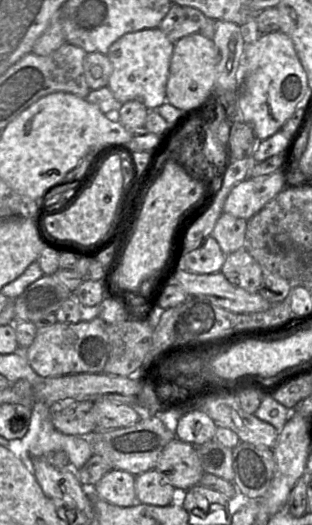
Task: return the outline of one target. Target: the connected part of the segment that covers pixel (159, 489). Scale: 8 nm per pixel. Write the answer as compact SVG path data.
M157 470L144 472L135 479L136 503L168 506L172 503L175 487Z

